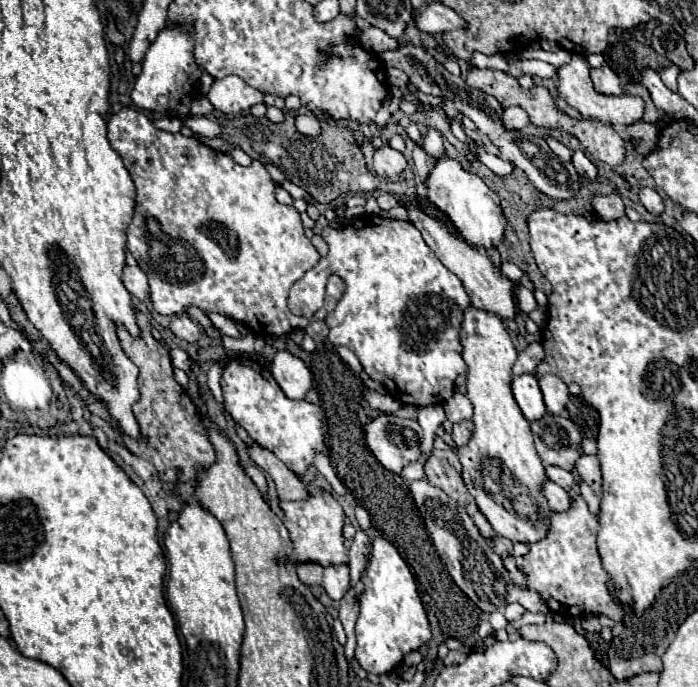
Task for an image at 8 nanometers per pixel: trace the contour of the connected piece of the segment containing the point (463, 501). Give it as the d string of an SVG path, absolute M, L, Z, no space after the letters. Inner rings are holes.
M433 449L425 461L425 477L433 487L443 489L453 501L457 501L467 513L469 517L475 521L475 525L479 527L481 535L485 539L493 539L495 531L493 527L489 527L489 521L485 519L485 515L481 515L481 511L477 511L477 503L473 503L473 497L469 495L463 479L461 479L461 463L457 459L457 453L453 449Z

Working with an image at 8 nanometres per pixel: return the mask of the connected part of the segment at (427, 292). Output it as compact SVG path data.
M365 215L347 229L325 227L321 237L329 245L329 255L311 271L329 271L341 275L347 283L343 299L325 317L329 343L335 347L349 347L359 357L365 373L383 383L393 399L415 407L445 403L453 395L457 375L467 371L461 359L459 331L465 307L471 305L471 299L461 279L435 257L421 233L409 221Z

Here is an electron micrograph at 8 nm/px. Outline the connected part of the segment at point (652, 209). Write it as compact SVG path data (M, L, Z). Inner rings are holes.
M643 187L643 189L639 191L639 201L643 203L643 207L645 207L651 215L661 215L663 209L665 209L663 199L661 199L659 193L657 193L655 189L651 189L651 187Z

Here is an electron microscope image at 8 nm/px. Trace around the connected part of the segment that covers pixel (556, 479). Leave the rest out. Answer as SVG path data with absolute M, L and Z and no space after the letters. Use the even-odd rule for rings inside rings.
M545 465L545 471L547 471L547 477L549 477L553 483L557 483L559 487L563 487L563 489L567 489L567 491L571 491L571 489L575 487L575 477L573 477L573 473L569 473L569 471L561 469L561 467L553 467L553 465Z

